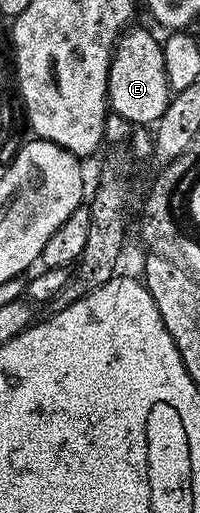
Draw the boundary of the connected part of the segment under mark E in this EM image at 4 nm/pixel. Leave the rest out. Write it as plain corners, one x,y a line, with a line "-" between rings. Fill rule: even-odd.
130,30
118,42
113,62
109,65
109,105
112,114
127,117
127,121
131,121
134,125
141,125
141,123
153,125
163,117
171,98
165,58
163,57
163,46
158,40
157,43
153,40
153,35
149,31
132,31

